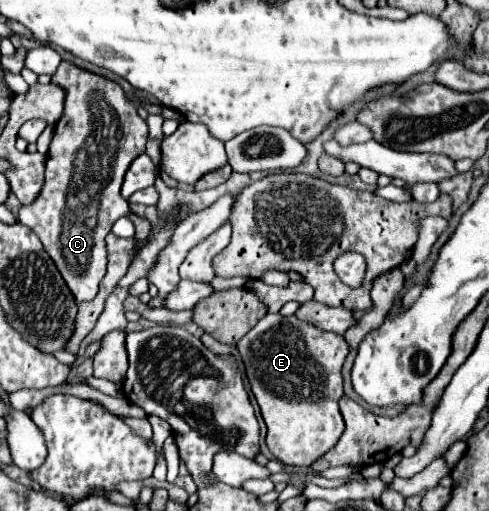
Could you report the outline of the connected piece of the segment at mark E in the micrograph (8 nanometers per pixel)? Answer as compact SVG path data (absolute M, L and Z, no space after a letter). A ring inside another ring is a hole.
M268 313L260 319L248 335L236 345L240 359L246 369L250 389L260 405L264 423L268 427L266 445L276 459L294 467L310 467L318 457L322 457L344 433L344 421L338 409L338 399L342 391L342 363L348 355L348 345L344 337L328 331L320 331L298 317L284 317L280 313Z

